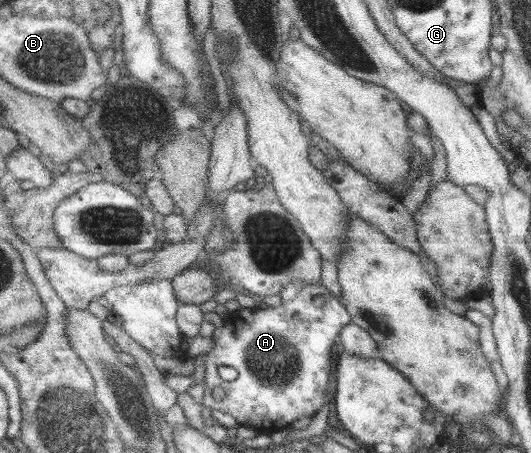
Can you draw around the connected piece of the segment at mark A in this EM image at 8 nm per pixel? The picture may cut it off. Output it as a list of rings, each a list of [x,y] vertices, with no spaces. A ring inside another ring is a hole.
[[[296,280],[280,292],[280,298],[282,304],[272,308],[259,310],[255,307],[244,307],[237,312],[226,313],[223,326],[212,333],[214,348],[198,356],[204,361],[206,372],[203,406],[231,415],[240,425],[250,427],[258,434],[272,436],[288,425],[292,426],[296,420],[304,416],[315,417],[322,410],[324,393],[332,378],[332,348],[336,346],[342,330],[353,322],[345,302],[324,286],[323,282],[314,284]],[[316,296],[324,297],[324,304],[320,307],[314,306]],[[220,366],[233,367],[239,373],[238,378],[234,381],[222,380],[218,374]],[[216,388],[226,390],[223,400],[217,400],[212,394]]]

